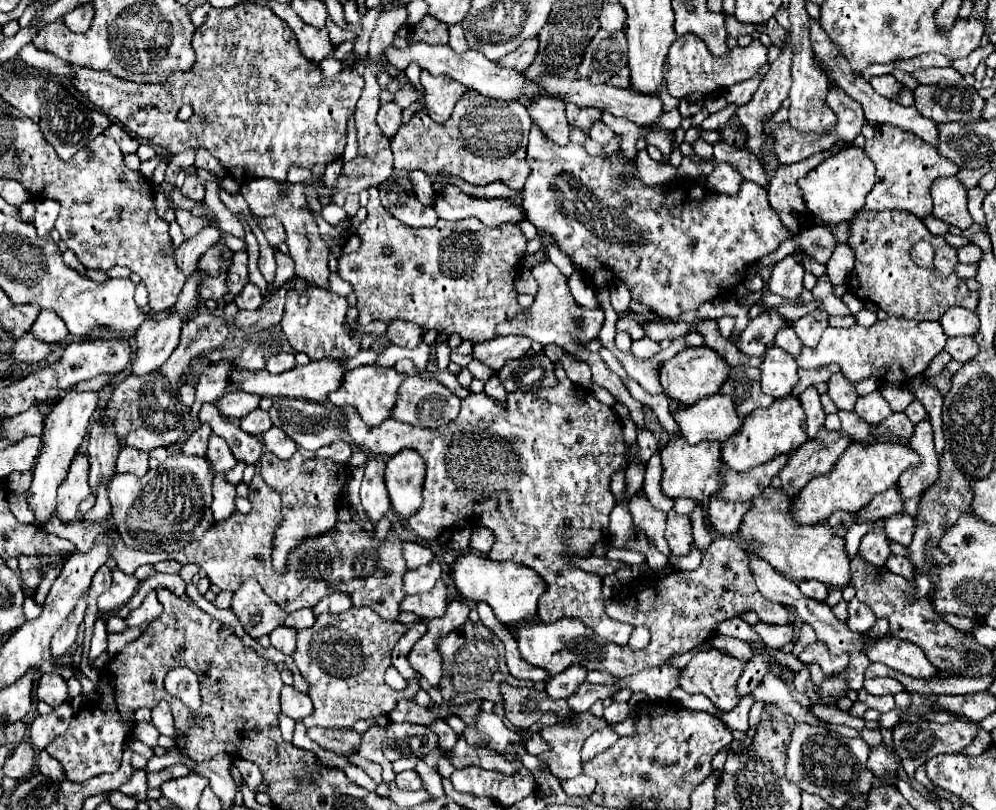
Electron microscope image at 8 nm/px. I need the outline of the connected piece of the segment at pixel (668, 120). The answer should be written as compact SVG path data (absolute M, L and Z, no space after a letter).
M678 110L676 112L666 112L648 130L656 130L656 128L678 128L680 126L680 120L682 120L682 116L680 116Z

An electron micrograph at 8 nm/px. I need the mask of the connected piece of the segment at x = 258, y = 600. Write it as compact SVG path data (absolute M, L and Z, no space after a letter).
M246 580L240 590L234 594L232 598L232 612L238 616L242 628L252 636L252 638L258 638L258 636L264 636L264 634L270 634L276 626L284 624L286 620L286 612L262 590L262 586L256 582L256 580Z

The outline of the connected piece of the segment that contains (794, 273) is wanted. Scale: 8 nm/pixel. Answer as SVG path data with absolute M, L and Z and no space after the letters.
M786 256L784 260L774 264L772 276L770 276L770 282L768 282L768 290L772 294L786 298L788 302L794 302L802 292L804 274L806 274L804 266L798 264L792 256Z

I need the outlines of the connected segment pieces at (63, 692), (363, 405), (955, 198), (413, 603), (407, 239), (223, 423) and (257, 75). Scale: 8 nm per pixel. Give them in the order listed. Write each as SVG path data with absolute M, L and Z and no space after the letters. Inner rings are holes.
M44 674L38 680L36 696L38 696L38 700L42 700L42 702L46 702L50 706L58 706L58 704L70 700L66 680L60 678L60 676L56 676L56 674Z
M358 366L344 376L344 384L340 390L332 392L328 396L328 402L334 406L354 406L362 420L368 426L380 426L388 418L392 418L392 410L398 402L398 388L404 382L406 374L398 374L394 368L382 368L382 366Z
M956 176L934 180L930 190L934 198L934 218L944 220L950 226L958 226L960 230L966 230L972 224L966 208L966 188Z
M438 580L436 586L434 586L428 594L422 594L422 596L406 596L406 598L400 602L400 608L406 610L406 612L416 614L416 616L422 618L422 620L438 618L438 616L444 614L444 608L446 608L446 604L448 604L446 596L448 596L446 586L444 586L442 580Z
M370 188L368 216L356 230L362 238L360 256L342 258L342 280L350 282L358 300L358 322L370 324L374 320L390 322L394 318L414 322L424 330L438 330L454 334L458 332L462 340L484 342L492 338L492 328L500 320L510 320L524 308L518 304L518 292L514 288L516 264L520 264L526 252L526 236L516 224L508 228L484 228L480 220L438 220L434 228L408 228L396 220L380 202L378 188Z
M202 404L198 418L200 418L200 422L210 424L214 434L222 436L228 442L228 446L232 448L232 454L236 456L238 462L244 462L244 464L258 462L258 458L262 454L262 442L256 436L246 434L242 428L238 428L230 420L224 420L224 416L220 416L220 412L216 412L214 404L208 404L208 406Z
M250 4L250 6L238 6L238 8L228 8L228 10L218 10L218 8L212 8L206 16L206 22L196 28L194 36L192 36L192 48L196 52L196 62L194 66L188 70L188 72L174 72L172 76L168 76L166 84L138 84L138 82L128 82L128 80L122 80L122 78L116 78L112 76L110 72L96 72L92 68L80 68L80 66L72 66L72 86L82 92L90 102L94 102L100 110L104 110L104 114L108 114L110 118L118 120L122 124L122 128L154 146L162 146L166 148L172 156L174 154L180 154L188 148L192 150L198 150L198 148L206 148L224 168L226 172L238 180L240 184L244 182L250 182L254 178L274 178L274 180L286 180L286 174L288 174L288 168L290 166L300 166L300 168L312 168L314 164L330 164L330 162L336 162L340 160L344 148L346 148L346 126L348 126L348 118L354 114L354 106L356 106L356 100L361 96L361 90L363 89L364 80L360 74L354 72L354 68L342 68L342 72L336 76L336 78L326 78L322 74L322 70L314 64L314 62L308 62L308 58L300 52L298 48L298 42L296 42L296 36L294 32L290 30L290 26L280 20L270 8L266 6L258 6L258 4ZM184 104L190 104L194 114L190 120L182 122L178 120L178 110L180 106Z

